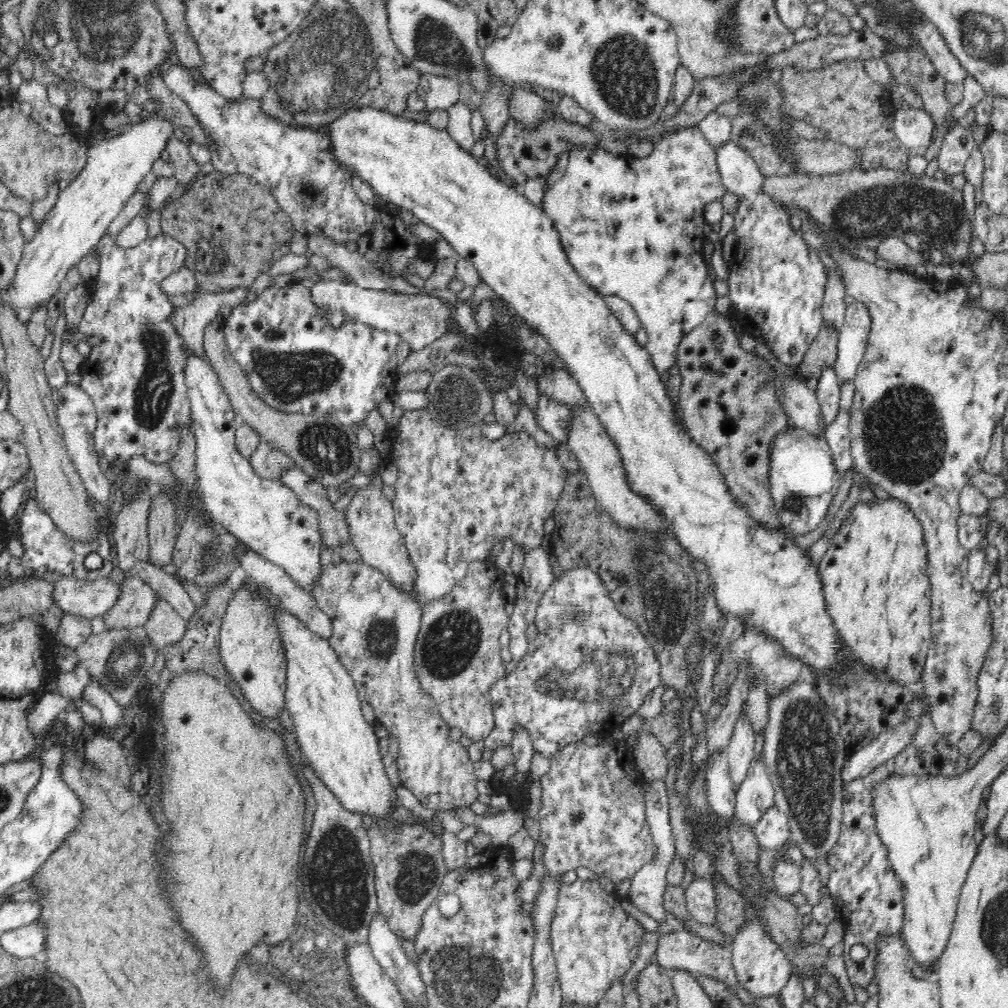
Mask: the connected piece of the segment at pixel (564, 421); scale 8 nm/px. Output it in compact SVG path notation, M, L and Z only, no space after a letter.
M540 394L538 408L533 413L534 420L544 432L548 432L552 438L560 442L566 442L567 428L574 413L572 408Z

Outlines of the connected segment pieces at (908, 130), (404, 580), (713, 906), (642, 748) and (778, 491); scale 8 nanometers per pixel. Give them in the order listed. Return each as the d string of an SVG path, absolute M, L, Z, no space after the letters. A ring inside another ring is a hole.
M898 108L893 122L894 134L898 143L906 148L910 155L922 156L930 146L932 130L936 127L931 116L924 108Z
M377 474L372 483L359 488L350 498L350 503L343 510L345 523L352 539L352 544L360 552L363 561L371 567L382 571L384 576L396 587L411 593L413 591L413 580L416 576L416 569L409 559L409 552L406 544L396 528L394 507L390 499L382 494L384 483Z
M695 877L685 892L686 906L695 921L714 925L717 915L716 890L707 877Z
M633 734L637 744L632 748L634 766L642 774L645 782L666 779L668 774L669 752L651 734Z
M793 423L770 442L769 489L782 526L793 535L814 530L826 516L838 483L836 465L824 436L814 436Z

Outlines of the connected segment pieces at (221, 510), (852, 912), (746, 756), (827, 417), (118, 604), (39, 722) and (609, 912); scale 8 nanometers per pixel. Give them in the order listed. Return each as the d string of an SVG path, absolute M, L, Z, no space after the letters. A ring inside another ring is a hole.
M186 348L185 355L185 383L192 417L190 424L196 445L194 472L205 512L211 516L214 524L224 526L252 551L284 568L294 582L311 588L322 566L319 514L305 505L279 479L266 479L253 471L249 458L237 451L236 413L217 374L194 351Z
M878 766L871 774L868 774L864 778L858 778L858 780L852 780L852 782L845 783L843 785L843 816L841 833L838 836L836 844L828 850L827 862L830 866L830 879L826 887L826 892L830 896L839 897L841 906L846 906L847 921L845 923L845 930L847 933L843 936L844 943L844 960L848 971L848 979L850 984L859 985L864 988L872 989L873 986L873 972L876 966L876 953L877 953L877 940L880 937L891 937L892 935L898 935L901 932L901 926L904 922L904 905L903 894L904 885L900 883L898 877L895 876L892 871L891 864L887 859L888 851L886 847L881 843L880 837L876 830L876 817L874 817L874 811L872 811L872 802L874 797L871 791L874 790L876 784L884 782L891 777L892 769L890 766ZM854 944L864 944L868 948L869 955L861 963L856 963L850 957L850 948Z
M741 710L733 728L732 741L727 747L729 776L735 789L746 780L748 768L756 756L754 753L755 740L752 723L748 721L748 717L744 717L744 711Z
M824 365L817 379L815 394L821 407L821 424L824 428L836 418L838 410L841 409L841 391L833 366Z
M138 574L126 577L112 608L103 614L106 629L130 630L148 620L157 601L157 593Z
M44 692L30 709L26 717L28 729L35 736L43 732L54 722L55 717L69 708L71 698L63 697L59 692Z
M577 879L572 884L562 885L554 908L554 918L550 924L550 941L552 941L552 954L556 959L563 1002L576 1003L584 1007L597 1005L615 980L623 982L623 976L638 956L644 933L642 924L630 917L622 909L618 899L606 892L598 880Z

